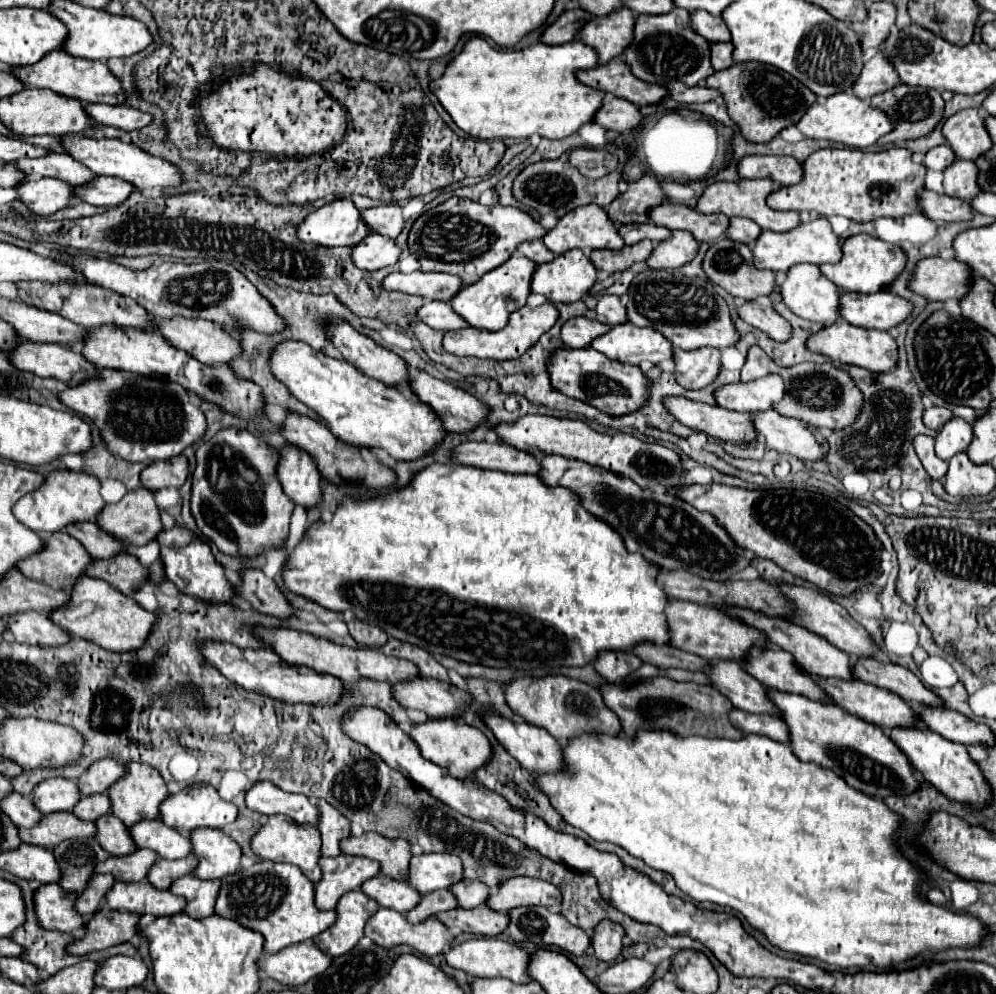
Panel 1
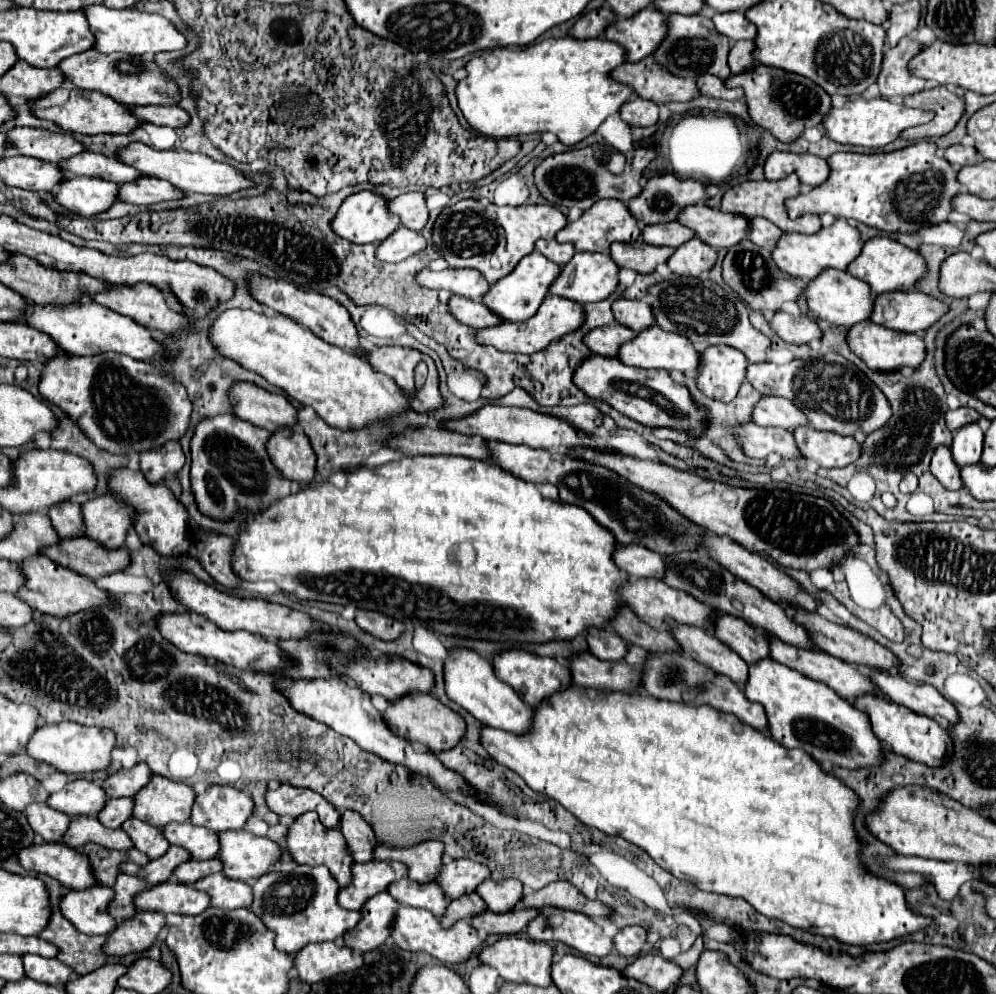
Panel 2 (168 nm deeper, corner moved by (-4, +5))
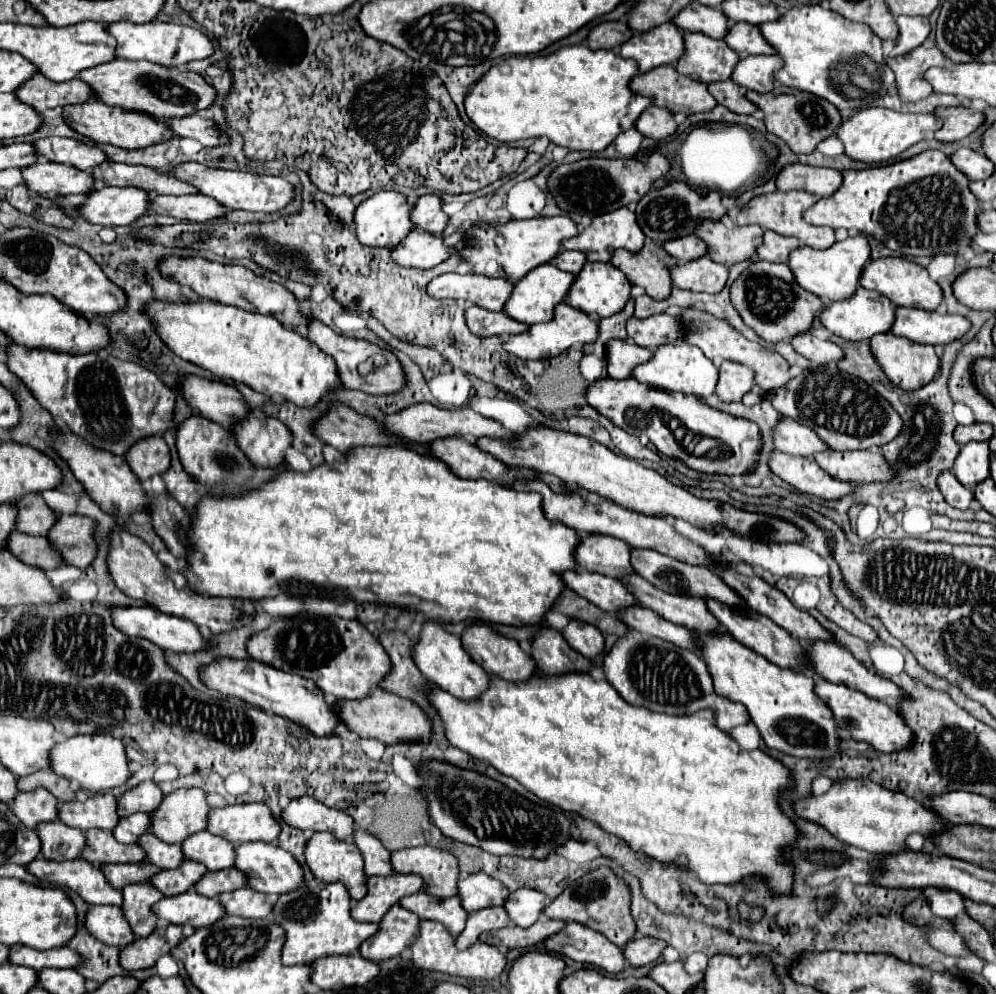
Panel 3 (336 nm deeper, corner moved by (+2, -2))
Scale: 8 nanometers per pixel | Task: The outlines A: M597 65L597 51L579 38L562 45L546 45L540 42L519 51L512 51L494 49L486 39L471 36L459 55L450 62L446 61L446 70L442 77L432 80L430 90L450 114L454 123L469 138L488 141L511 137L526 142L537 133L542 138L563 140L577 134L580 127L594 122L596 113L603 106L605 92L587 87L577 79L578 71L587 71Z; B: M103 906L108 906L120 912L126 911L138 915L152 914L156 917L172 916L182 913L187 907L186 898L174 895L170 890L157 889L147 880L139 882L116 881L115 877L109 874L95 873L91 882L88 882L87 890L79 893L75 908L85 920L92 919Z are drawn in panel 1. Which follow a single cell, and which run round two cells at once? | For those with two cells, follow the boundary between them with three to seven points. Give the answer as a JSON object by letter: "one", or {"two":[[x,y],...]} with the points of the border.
{"A":"one","B":{"two":[[116,881],[105,893],[103,899],[105,905]]}}

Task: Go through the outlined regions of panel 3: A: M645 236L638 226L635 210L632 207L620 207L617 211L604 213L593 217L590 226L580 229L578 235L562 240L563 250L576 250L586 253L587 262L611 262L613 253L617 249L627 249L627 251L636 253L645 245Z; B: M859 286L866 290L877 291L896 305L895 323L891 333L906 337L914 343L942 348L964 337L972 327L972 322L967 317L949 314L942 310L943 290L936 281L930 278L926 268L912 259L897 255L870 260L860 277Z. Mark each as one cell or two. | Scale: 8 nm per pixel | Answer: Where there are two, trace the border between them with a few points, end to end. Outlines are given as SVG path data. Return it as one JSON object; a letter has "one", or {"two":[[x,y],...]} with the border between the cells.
{"A":"one","B":{"two":[[897,308],[905,306],[922,308],[924,310],[941,309]]}}

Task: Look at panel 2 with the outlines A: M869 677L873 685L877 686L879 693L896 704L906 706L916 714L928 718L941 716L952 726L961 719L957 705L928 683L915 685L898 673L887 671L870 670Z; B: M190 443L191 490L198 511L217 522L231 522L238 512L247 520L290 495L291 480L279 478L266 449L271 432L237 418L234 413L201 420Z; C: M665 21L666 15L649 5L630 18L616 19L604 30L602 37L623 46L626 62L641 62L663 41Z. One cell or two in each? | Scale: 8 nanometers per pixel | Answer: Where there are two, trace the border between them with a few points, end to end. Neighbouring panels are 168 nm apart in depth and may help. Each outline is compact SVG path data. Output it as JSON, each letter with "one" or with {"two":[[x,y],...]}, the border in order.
{"A":"one","B":"one","C":"one"}

